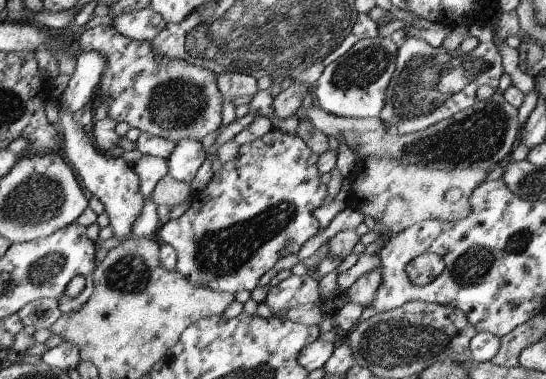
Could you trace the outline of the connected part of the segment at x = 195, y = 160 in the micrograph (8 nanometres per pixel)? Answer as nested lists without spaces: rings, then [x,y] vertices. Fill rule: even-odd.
[[[190,138],[179,140],[167,158],[167,174],[170,174],[170,178],[174,180],[190,184],[196,170],[204,162],[206,153],[200,140],[190,140]]]

